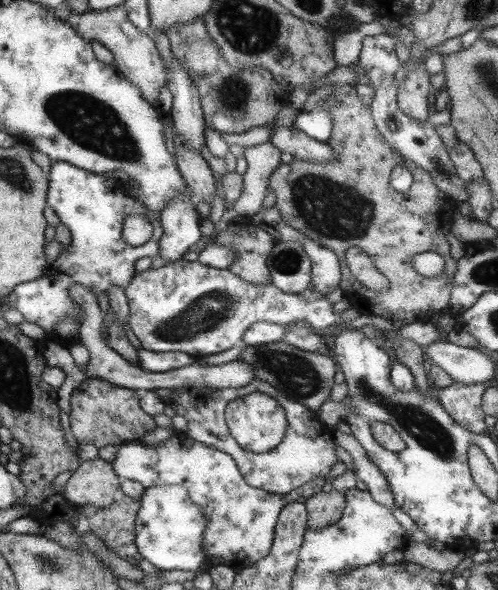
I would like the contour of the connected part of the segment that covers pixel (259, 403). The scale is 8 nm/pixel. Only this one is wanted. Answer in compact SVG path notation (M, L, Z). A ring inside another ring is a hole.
M251 392L241 398L229 401L224 410L229 435L237 446L245 451L261 454L273 450L283 441L287 426L286 414L282 406L268 394Z

